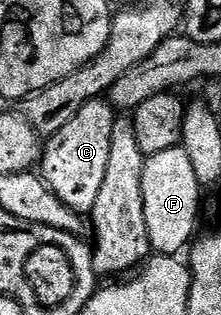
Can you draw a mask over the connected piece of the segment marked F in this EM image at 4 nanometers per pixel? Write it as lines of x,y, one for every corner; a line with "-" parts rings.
181,146
161,150
161,154
146,157
141,174
141,198
145,202
145,230
149,234
151,252
160,256
179,256
196,239
195,227
199,224
199,191
201,185
189,154

